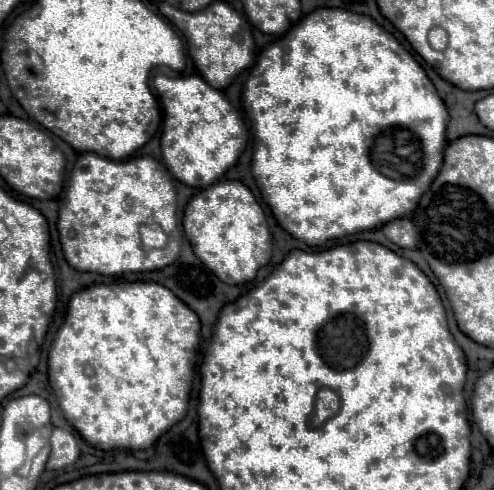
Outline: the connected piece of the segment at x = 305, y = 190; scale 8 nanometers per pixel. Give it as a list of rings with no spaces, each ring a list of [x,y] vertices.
[[[316,9],[303,16],[282,39],[266,47],[258,58],[258,63],[252,67],[250,79],[242,93],[242,107],[246,113],[246,121],[254,133],[254,139],[258,141],[252,156],[252,175],[262,193],[262,199],[270,205],[280,227],[288,231],[292,237],[304,241],[306,245],[322,245],[330,239],[352,235],[356,231],[376,229],[388,221],[410,215],[416,209],[422,193],[430,187],[430,183],[438,175],[440,165],[442,165],[444,147],[446,147],[448,111],[442,99],[438,97],[436,87],[432,85],[424,69],[418,65],[418,61],[396,41],[394,35],[384,31],[370,17],[358,15],[346,9]]]

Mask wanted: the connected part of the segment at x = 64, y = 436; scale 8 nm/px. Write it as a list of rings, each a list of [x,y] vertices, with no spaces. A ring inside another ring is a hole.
[[[56,427],[52,431],[50,445],[52,445],[52,453],[50,453],[50,459],[46,463],[48,471],[68,467],[68,465],[72,465],[78,459],[78,445],[76,445],[74,435],[68,429]]]

